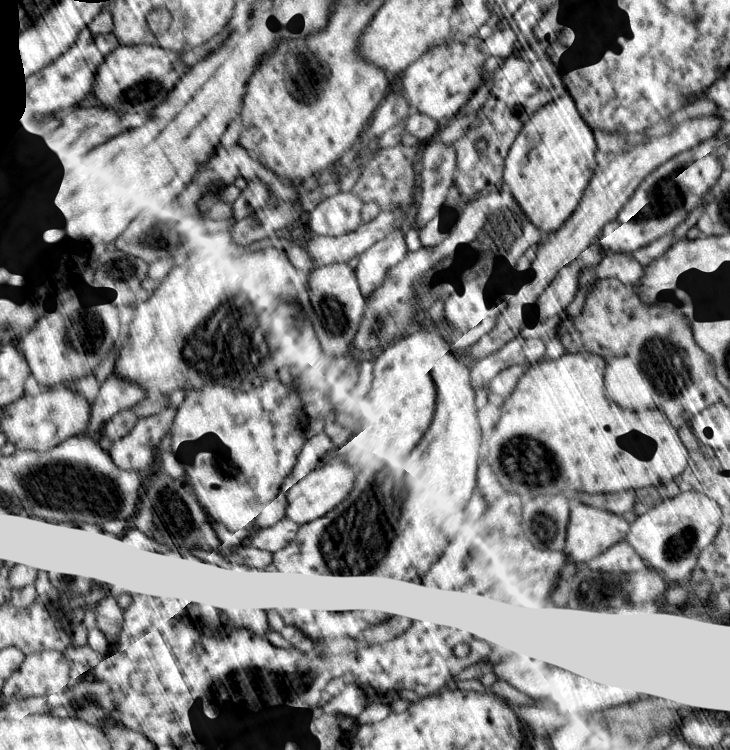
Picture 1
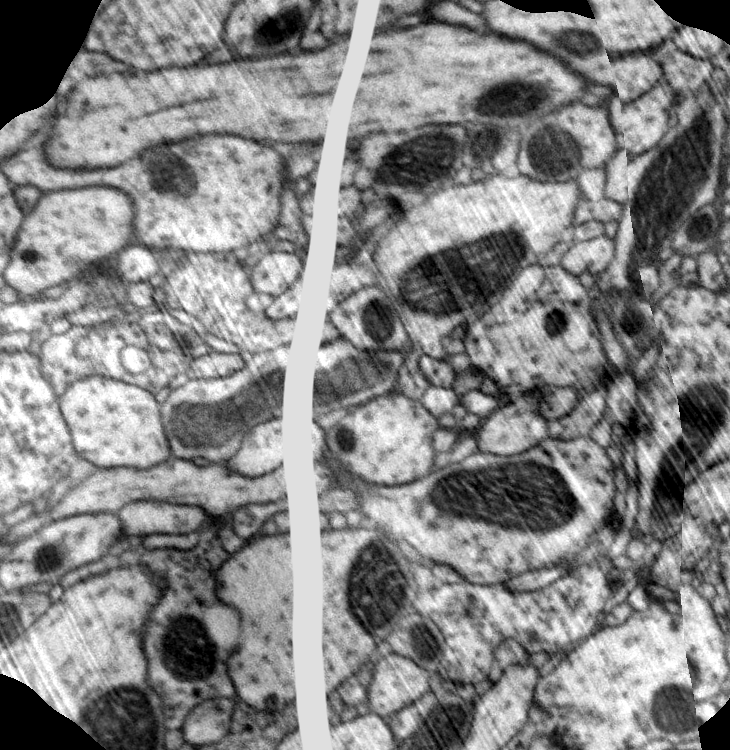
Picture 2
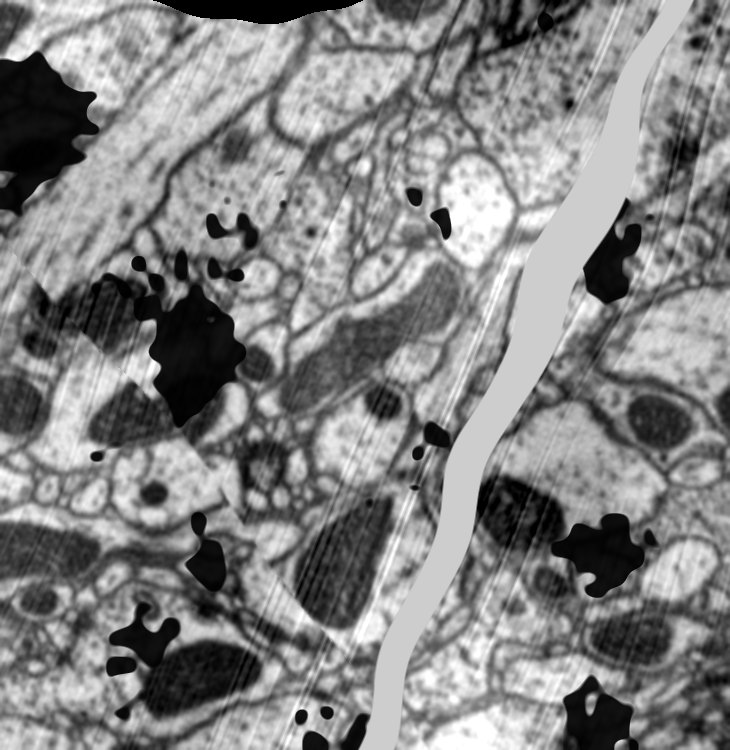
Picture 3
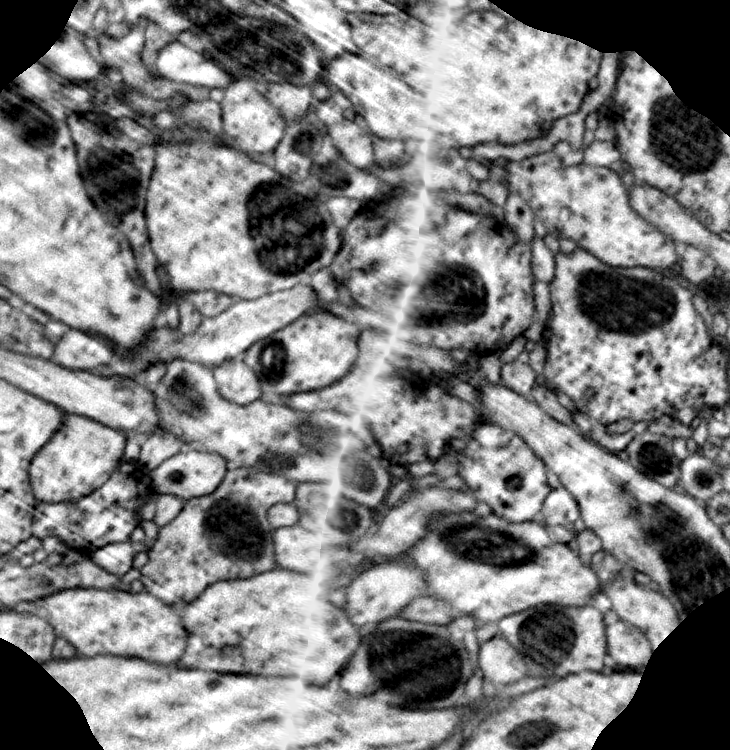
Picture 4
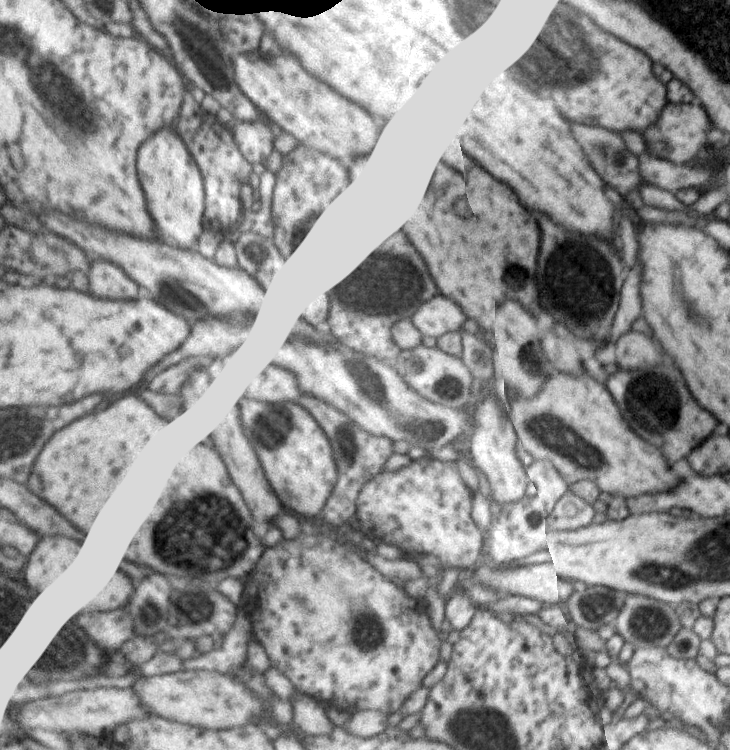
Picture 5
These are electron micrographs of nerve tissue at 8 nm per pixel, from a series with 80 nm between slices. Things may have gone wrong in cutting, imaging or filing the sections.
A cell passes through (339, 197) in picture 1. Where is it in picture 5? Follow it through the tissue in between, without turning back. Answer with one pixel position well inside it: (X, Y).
(440, 316)

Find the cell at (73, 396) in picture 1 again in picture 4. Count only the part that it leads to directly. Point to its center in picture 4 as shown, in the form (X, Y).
(648, 610)

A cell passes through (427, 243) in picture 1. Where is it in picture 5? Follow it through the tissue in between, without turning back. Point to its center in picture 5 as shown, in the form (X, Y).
(262, 256)

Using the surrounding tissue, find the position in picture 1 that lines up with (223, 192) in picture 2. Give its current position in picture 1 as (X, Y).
(296, 131)

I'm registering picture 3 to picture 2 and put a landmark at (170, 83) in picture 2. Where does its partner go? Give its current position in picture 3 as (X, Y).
(156, 94)

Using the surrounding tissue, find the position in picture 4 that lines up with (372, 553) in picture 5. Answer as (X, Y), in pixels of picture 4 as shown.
(415, 352)

